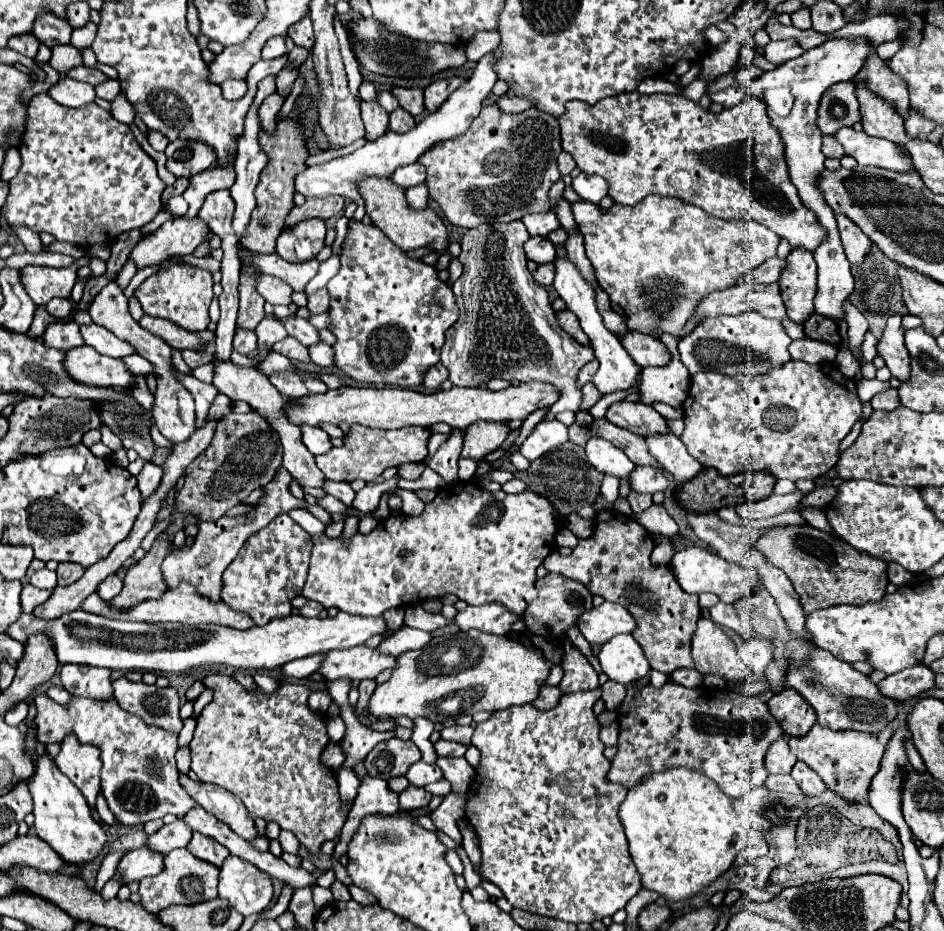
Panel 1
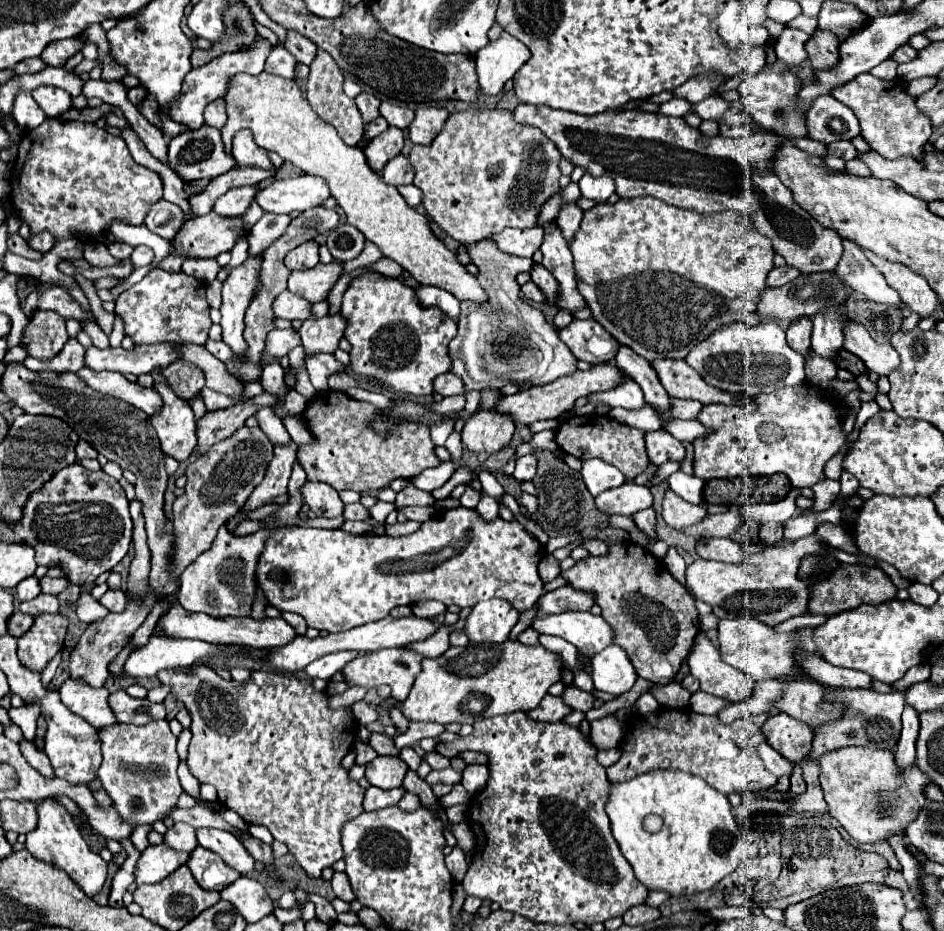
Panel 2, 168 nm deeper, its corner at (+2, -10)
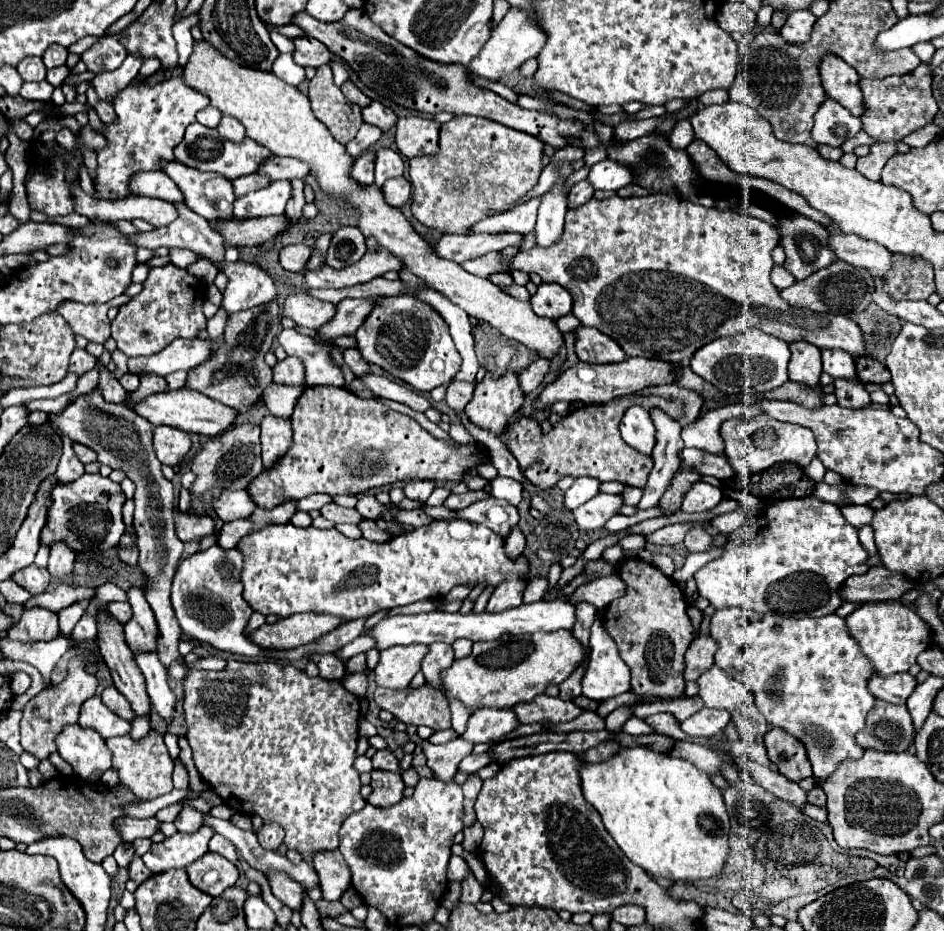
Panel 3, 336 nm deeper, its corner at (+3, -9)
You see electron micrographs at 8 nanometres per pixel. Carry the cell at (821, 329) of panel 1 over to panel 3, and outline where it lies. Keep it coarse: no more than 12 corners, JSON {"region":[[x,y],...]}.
{"region":[[856,357],[862,383],[886,383],[890,373],[874,357]]}

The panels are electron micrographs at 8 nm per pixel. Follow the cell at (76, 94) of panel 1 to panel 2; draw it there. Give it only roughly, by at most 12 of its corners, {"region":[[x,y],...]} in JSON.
{"region":[[39,86],[33,98],[49,118],[71,108],[61,88]]}

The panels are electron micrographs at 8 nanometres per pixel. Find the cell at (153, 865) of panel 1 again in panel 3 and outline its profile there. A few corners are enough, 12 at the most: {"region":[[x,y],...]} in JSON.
{"region":[[212,829],[176,833],[142,855],[152,873],[190,865]]}

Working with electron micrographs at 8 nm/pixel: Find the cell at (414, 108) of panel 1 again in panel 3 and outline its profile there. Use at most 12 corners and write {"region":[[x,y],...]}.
{"region":[[372,101],[362,109],[366,123],[384,131],[398,121],[390,107]]}

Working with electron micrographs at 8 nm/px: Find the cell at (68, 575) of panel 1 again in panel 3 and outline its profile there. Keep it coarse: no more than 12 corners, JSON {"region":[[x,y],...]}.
{"region":[[36,565],[18,571],[14,581],[38,595],[48,589],[50,573]]}

